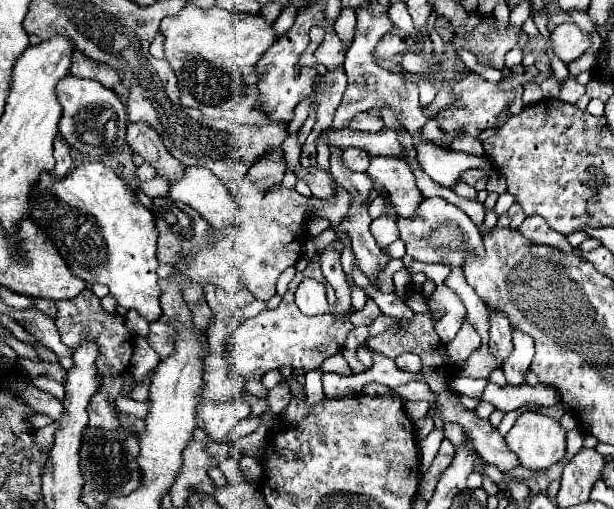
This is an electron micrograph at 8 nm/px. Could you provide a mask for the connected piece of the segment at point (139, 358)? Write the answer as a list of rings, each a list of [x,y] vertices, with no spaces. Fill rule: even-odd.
[[[145,337],[135,339],[135,353],[131,357],[131,373],[135,375],[135,381],[141,383],[143,375],[147,375],[153,367],[157,367],[159,355],[149,347]]]

